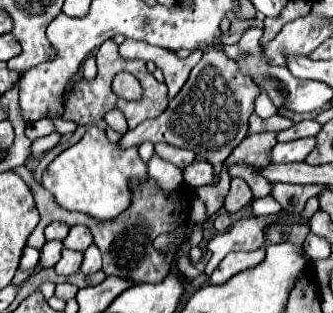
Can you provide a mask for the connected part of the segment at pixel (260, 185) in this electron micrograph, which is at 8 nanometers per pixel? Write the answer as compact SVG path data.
M237 163L237 165L231 165L227 171L229 171L231 177L241 177L241 179L245 179L257 199L259 199L259 197L267 197L267 195L271 193L271 183L269 183L253 165Z

